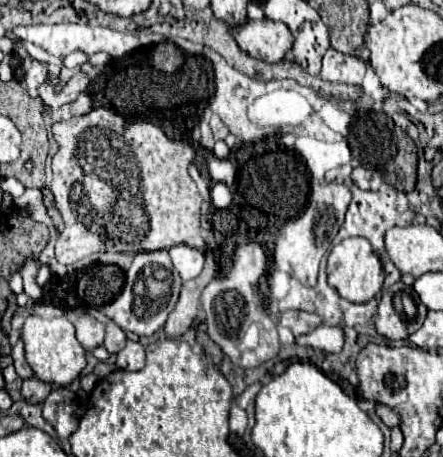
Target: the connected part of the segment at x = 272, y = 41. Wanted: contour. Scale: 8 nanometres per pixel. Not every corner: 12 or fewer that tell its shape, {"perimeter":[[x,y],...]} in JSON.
{"perimeter":[[262,19],[232,29],[250,57],[280,63],[294,37]]}

